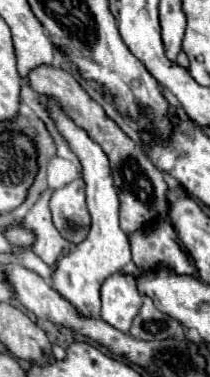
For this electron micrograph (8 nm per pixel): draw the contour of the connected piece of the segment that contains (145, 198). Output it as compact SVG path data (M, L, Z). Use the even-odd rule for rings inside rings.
M35 66L35 70L31 70L31 74L27 74L27 82L29 86L41 94L51 98L79 128L83 128L89 138L93 142L97 142L103 152L109 158L111 164L111 174L113 174L113 182L119 194L119 222L121 222L121 230L125 234L137 230L139 226L147 226L151 220L157 220L161 216L167 216L167 200L165 200L165 192L167 192L167 184L163 180L163 174L153 166L153 162L147 158L147 154L143 152L141 146L137 146L101 108L101 104L97 104L83 88L81 84L73 78L73 74L65 72L63 68L57 66Z

